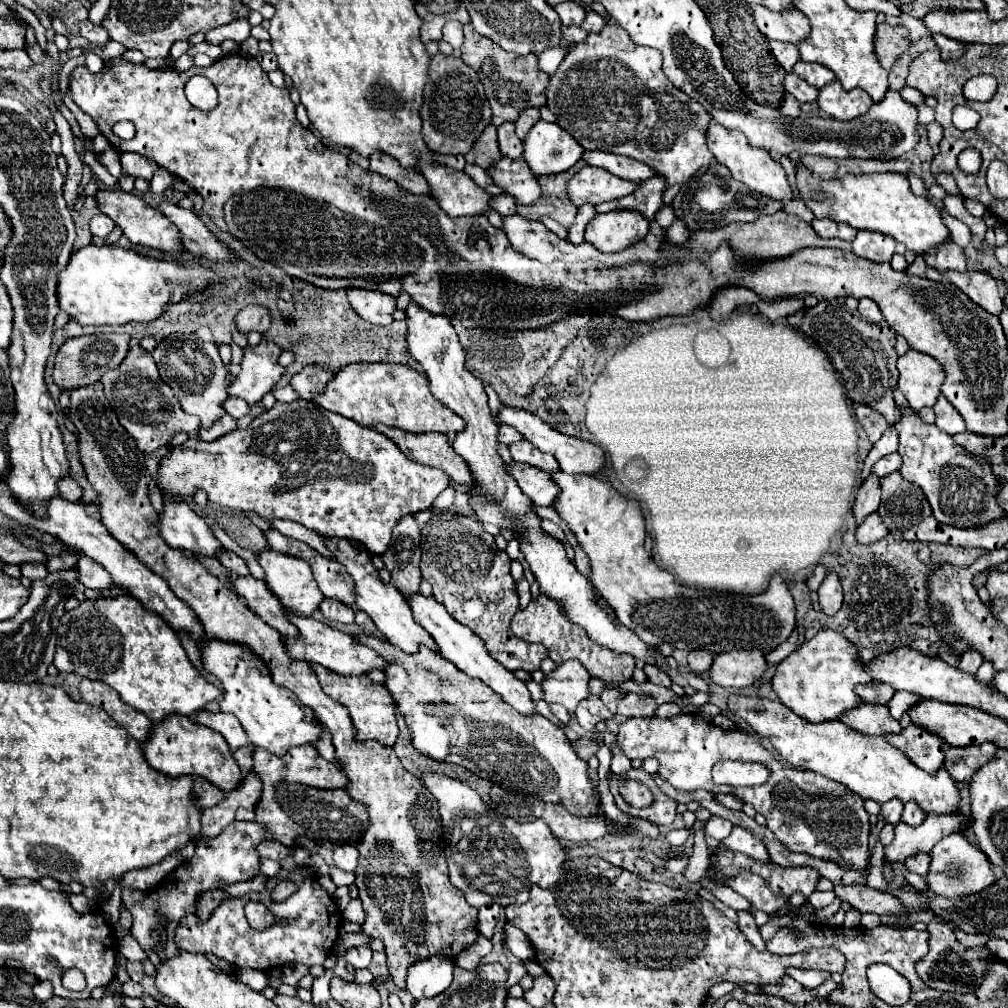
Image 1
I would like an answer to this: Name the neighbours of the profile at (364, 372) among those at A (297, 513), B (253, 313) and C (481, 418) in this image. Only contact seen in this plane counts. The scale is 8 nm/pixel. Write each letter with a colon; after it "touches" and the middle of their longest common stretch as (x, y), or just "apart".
A: touches (341, 415)
B: apart
C: touches (444, 404)

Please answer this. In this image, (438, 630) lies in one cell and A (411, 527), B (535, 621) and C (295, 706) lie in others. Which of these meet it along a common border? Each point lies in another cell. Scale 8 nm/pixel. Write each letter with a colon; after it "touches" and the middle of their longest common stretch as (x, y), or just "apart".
A: touches (412, 594)
B: apart
C: apart

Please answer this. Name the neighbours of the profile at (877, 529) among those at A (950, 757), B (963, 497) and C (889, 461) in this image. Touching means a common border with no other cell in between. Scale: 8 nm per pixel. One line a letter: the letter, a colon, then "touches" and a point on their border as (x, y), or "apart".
A: apart
B: apart
C: apart

